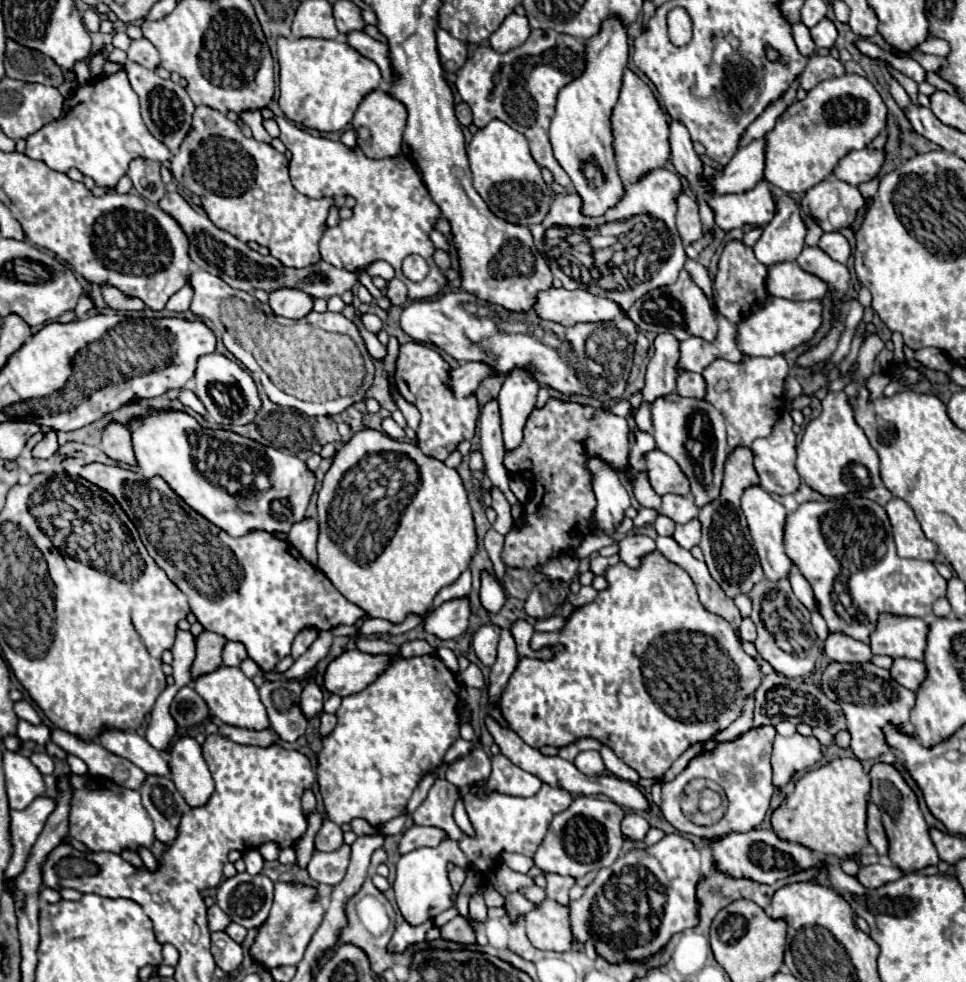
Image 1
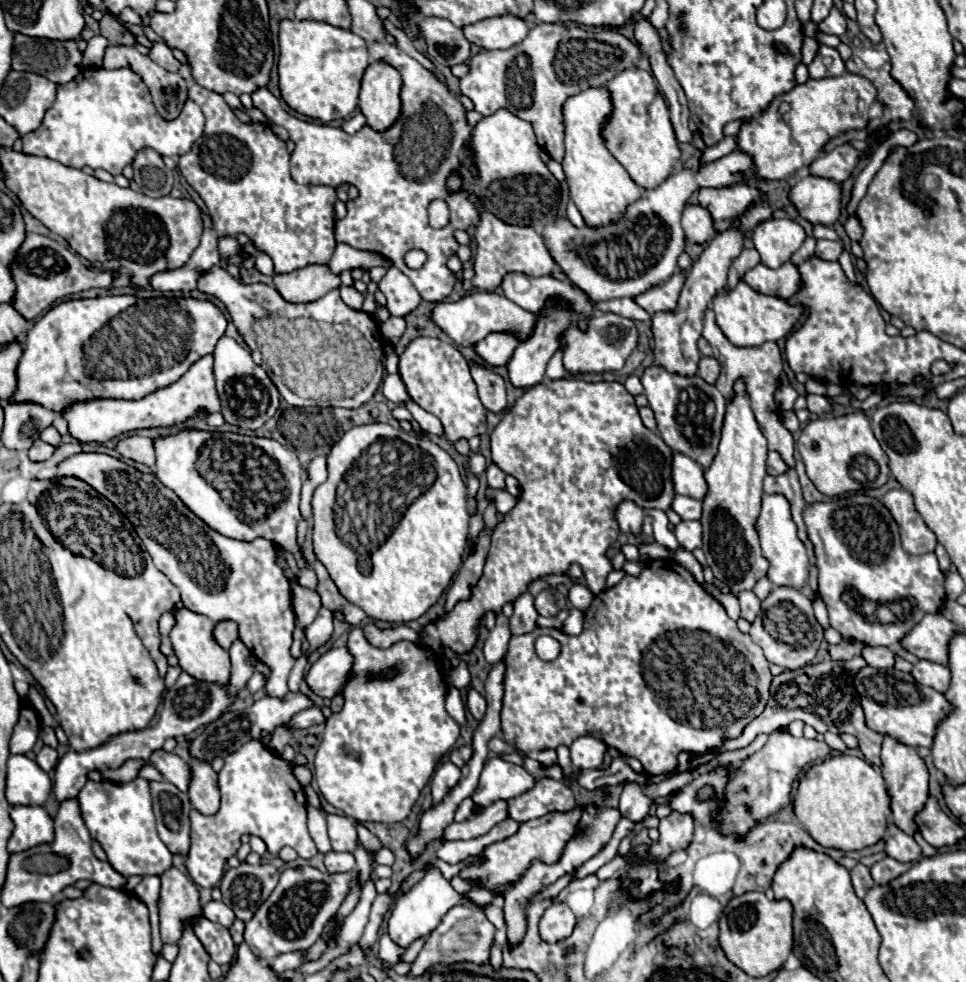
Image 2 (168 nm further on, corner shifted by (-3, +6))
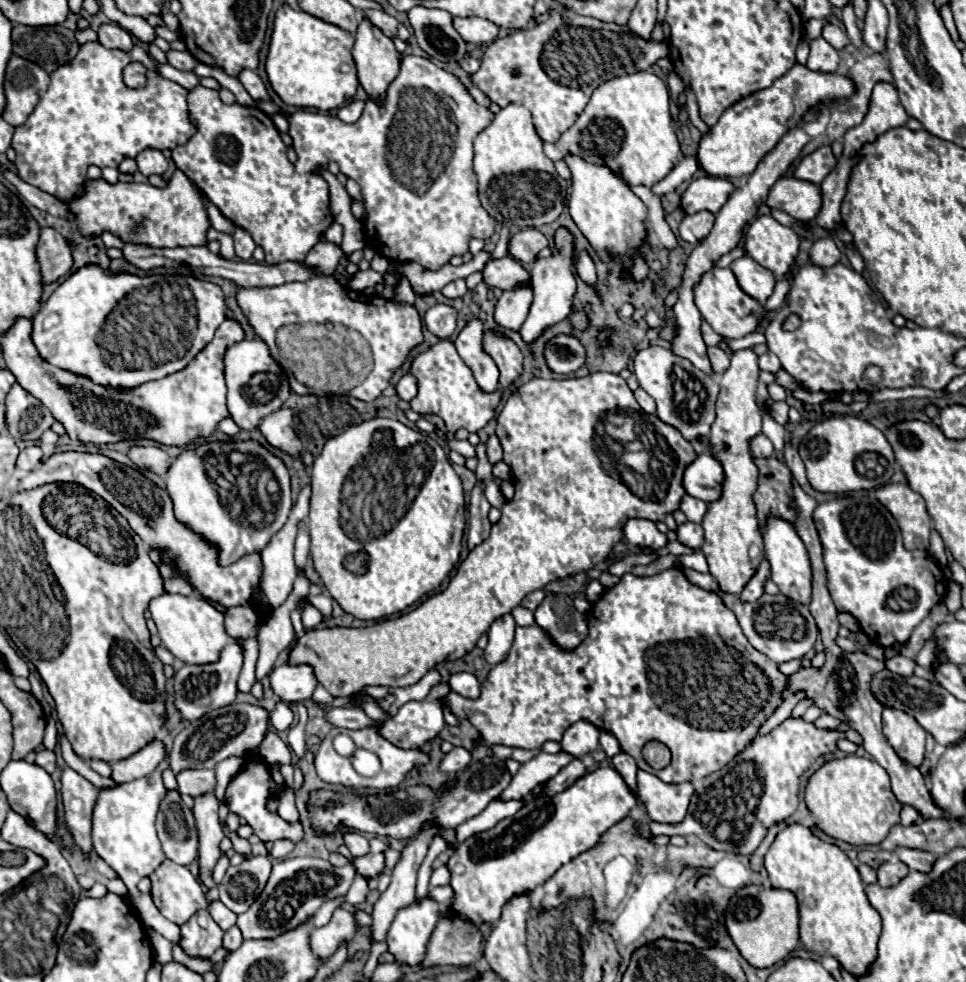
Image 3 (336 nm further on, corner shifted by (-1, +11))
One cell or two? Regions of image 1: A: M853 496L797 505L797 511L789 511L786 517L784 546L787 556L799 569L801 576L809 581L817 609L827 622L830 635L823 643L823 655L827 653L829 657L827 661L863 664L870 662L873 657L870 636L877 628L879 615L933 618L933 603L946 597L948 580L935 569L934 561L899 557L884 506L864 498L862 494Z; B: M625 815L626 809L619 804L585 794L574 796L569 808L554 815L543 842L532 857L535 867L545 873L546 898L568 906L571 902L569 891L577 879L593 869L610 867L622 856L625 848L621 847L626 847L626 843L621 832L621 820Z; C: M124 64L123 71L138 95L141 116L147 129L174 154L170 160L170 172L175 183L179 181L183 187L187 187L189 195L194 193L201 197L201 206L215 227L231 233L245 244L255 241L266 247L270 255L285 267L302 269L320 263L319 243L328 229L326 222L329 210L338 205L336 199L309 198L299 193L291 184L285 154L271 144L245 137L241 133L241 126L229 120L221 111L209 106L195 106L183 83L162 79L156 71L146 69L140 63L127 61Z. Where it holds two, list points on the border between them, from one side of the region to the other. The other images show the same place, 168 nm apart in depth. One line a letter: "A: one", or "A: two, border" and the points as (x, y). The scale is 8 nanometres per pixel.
A: two, border (830, 633), (839, 631), (869, 644)
B: two, border (545, 874), (547, 872), (556, 873), (576, 879)
C: two, border (196, 106), (191, 114), (191, 127), (174, 154)

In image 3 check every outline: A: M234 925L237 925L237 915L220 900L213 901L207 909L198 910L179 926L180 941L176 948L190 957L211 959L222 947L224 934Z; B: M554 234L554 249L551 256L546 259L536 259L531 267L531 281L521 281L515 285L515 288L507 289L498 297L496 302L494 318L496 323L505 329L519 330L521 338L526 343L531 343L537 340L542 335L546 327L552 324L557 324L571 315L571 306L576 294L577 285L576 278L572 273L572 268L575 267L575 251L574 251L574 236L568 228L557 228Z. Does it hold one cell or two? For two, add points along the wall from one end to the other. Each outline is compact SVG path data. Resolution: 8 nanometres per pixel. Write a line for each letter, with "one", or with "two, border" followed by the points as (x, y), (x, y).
A: two, border (207, 908), (207, 912), (213, 921), (224, 933)
B: two, border (531, 281), (532, 300), (527, 315), (519, 329)

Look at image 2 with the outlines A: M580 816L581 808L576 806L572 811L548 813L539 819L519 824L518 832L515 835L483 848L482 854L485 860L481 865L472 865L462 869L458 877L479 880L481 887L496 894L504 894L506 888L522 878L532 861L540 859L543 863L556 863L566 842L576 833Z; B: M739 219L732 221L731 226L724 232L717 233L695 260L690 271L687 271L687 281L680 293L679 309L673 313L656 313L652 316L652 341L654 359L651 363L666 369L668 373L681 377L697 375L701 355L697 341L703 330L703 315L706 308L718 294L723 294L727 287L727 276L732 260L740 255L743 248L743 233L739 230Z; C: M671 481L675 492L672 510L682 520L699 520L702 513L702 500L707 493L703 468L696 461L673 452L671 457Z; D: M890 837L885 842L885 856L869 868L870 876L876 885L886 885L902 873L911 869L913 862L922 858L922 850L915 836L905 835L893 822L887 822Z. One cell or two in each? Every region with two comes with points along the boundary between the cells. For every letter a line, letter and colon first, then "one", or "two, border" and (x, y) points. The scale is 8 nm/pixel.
A: one
B: one
C: two, border (675, 494), (685, 494), (700, 499)
D: two, border (887, 856), (903, 862), (912, 862)

